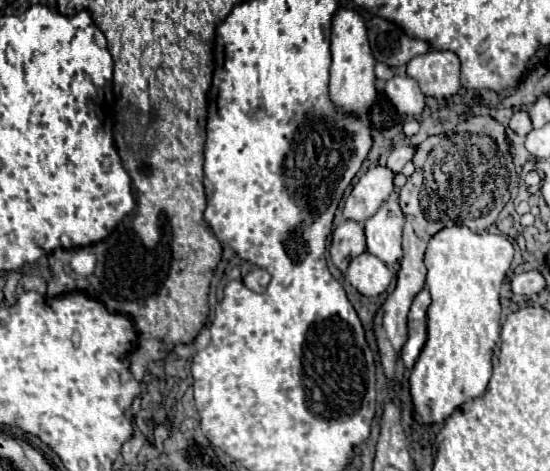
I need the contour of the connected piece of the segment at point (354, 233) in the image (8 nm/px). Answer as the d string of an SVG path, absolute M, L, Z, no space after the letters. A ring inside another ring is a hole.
M347 220L339 228L333 230L329 256L331 256L331 262L341 272L347 272L349 262L363 252L365 252L365 234L363 234L363 226L359 222Z

